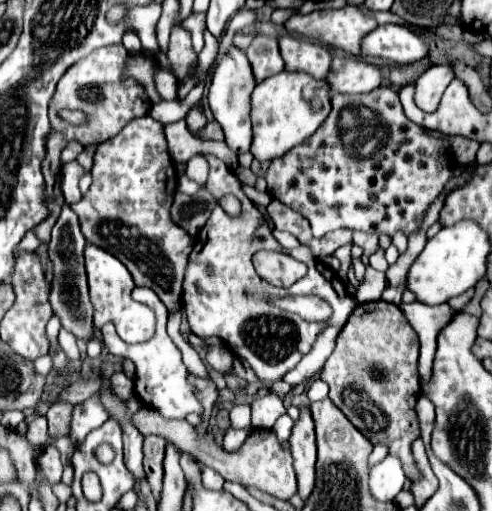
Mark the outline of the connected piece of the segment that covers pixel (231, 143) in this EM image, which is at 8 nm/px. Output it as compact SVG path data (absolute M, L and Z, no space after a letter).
M230 47L228 53L222 57L220 65L216 67L216 73L212 77L210 83L210 93L208 93L208 101L210 101L210 109L214 113L214 119L222 125L224 135L226 135L226 143L234 153L246 153L250 149L250 141L252 141L252 125L250 125L250 95L252 89L256 87L256 81L252 77L252 69L248 65L246 55L236 49Z

